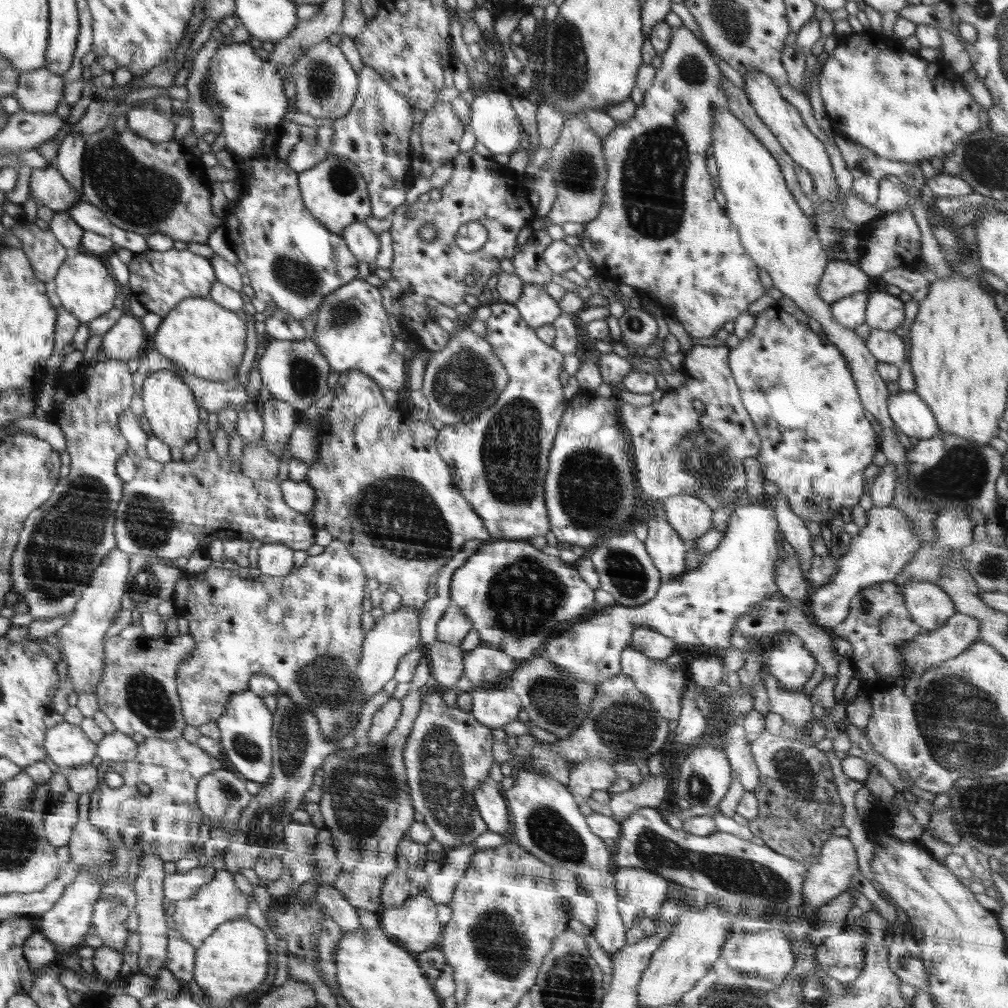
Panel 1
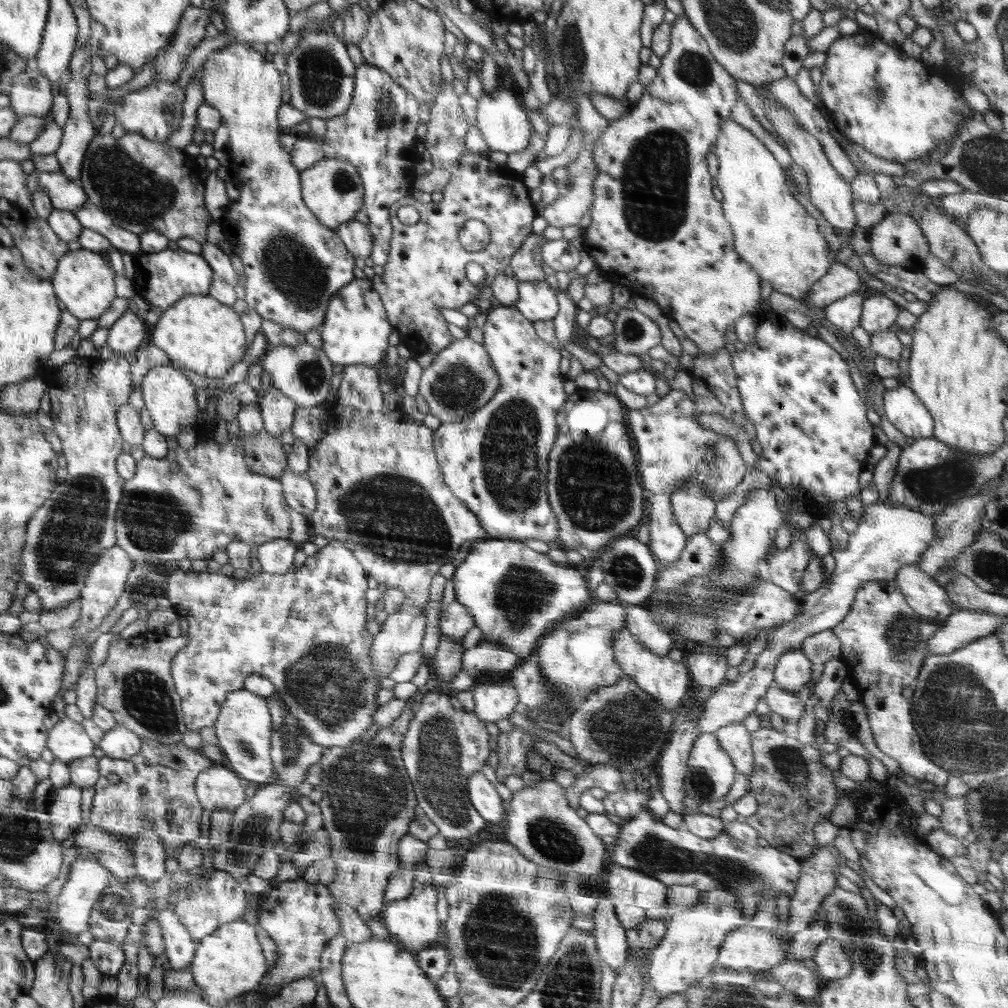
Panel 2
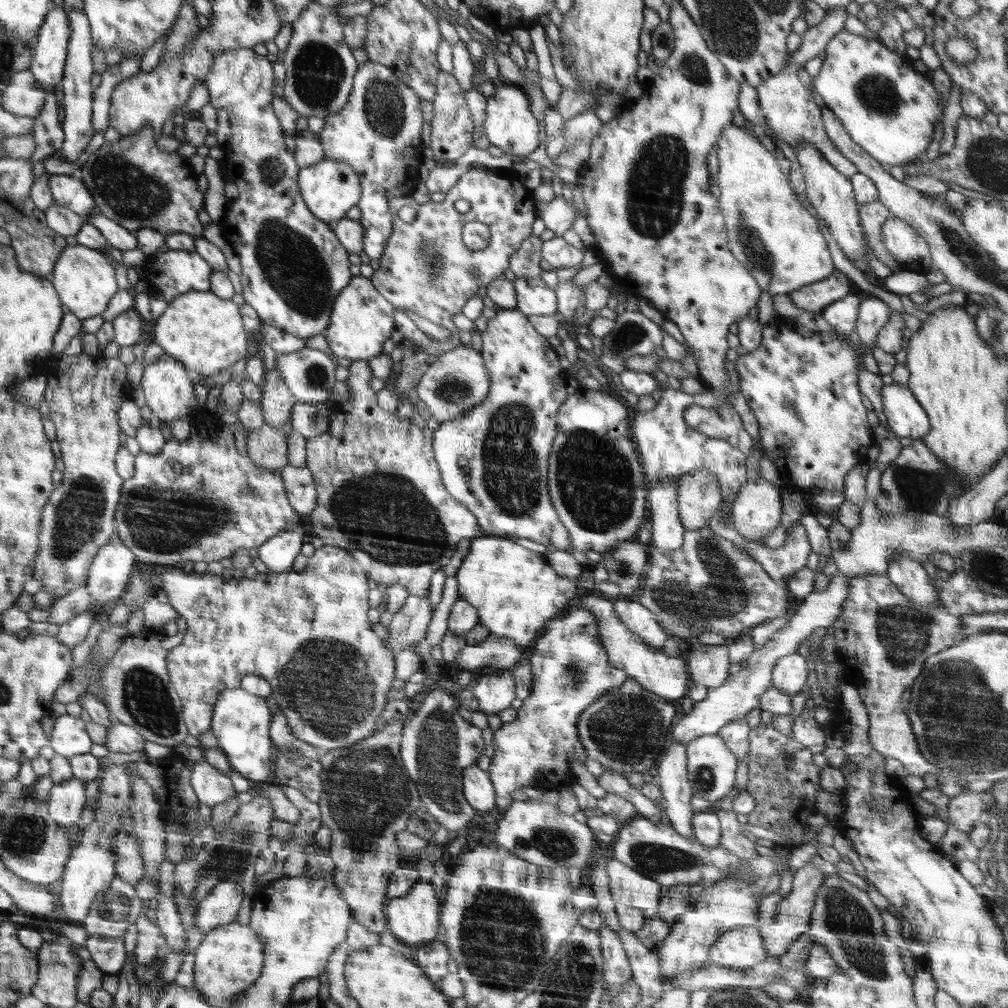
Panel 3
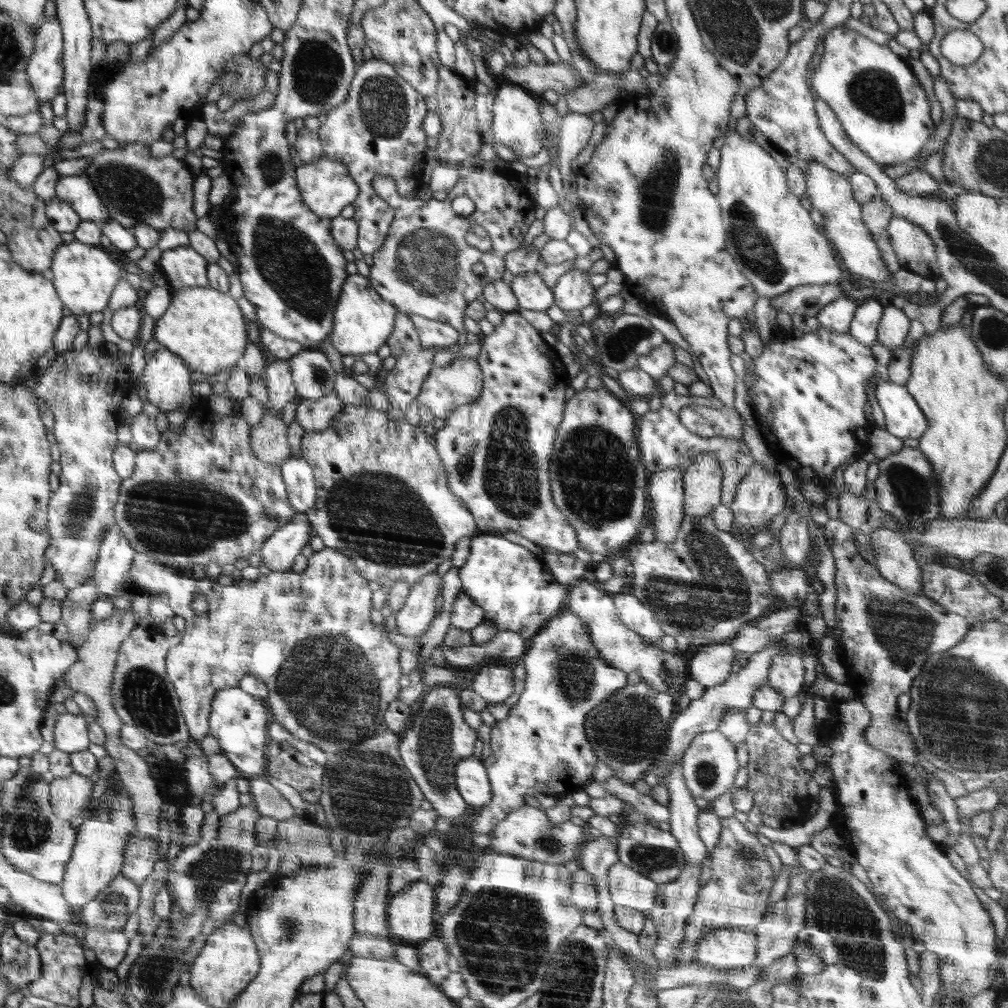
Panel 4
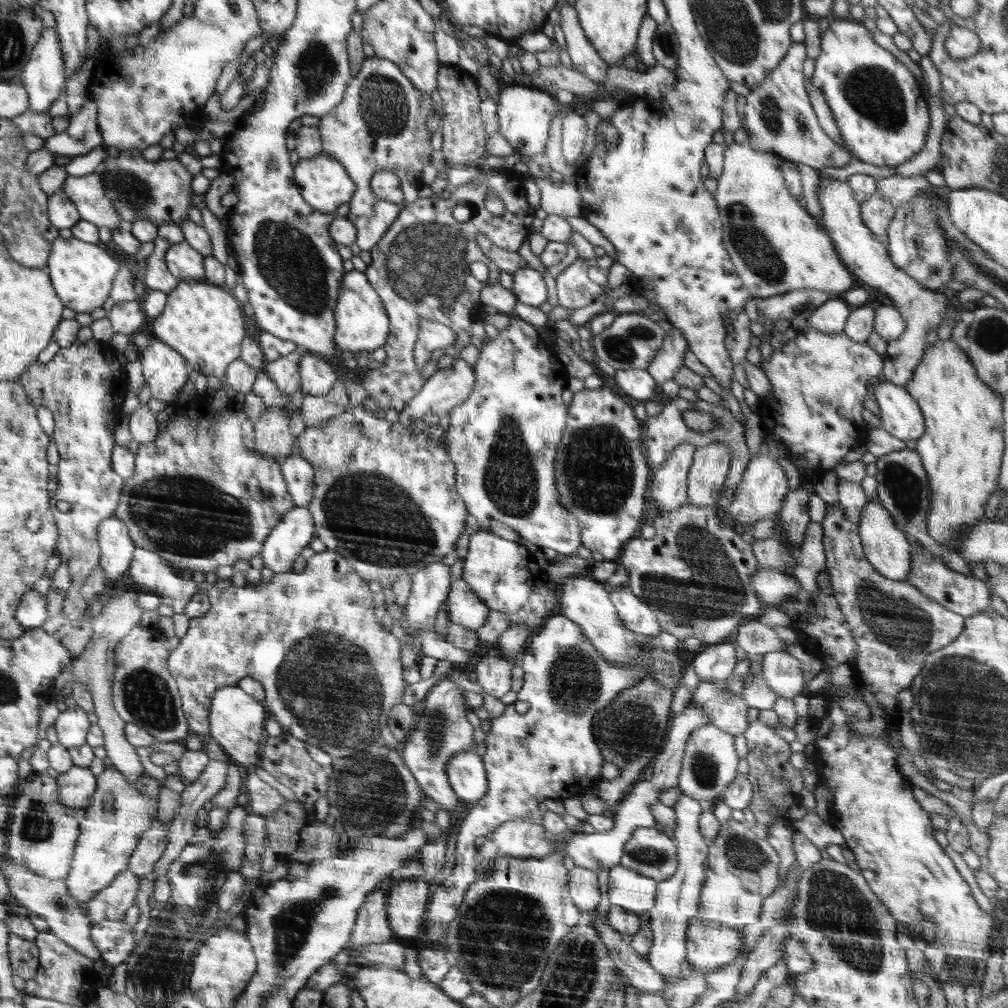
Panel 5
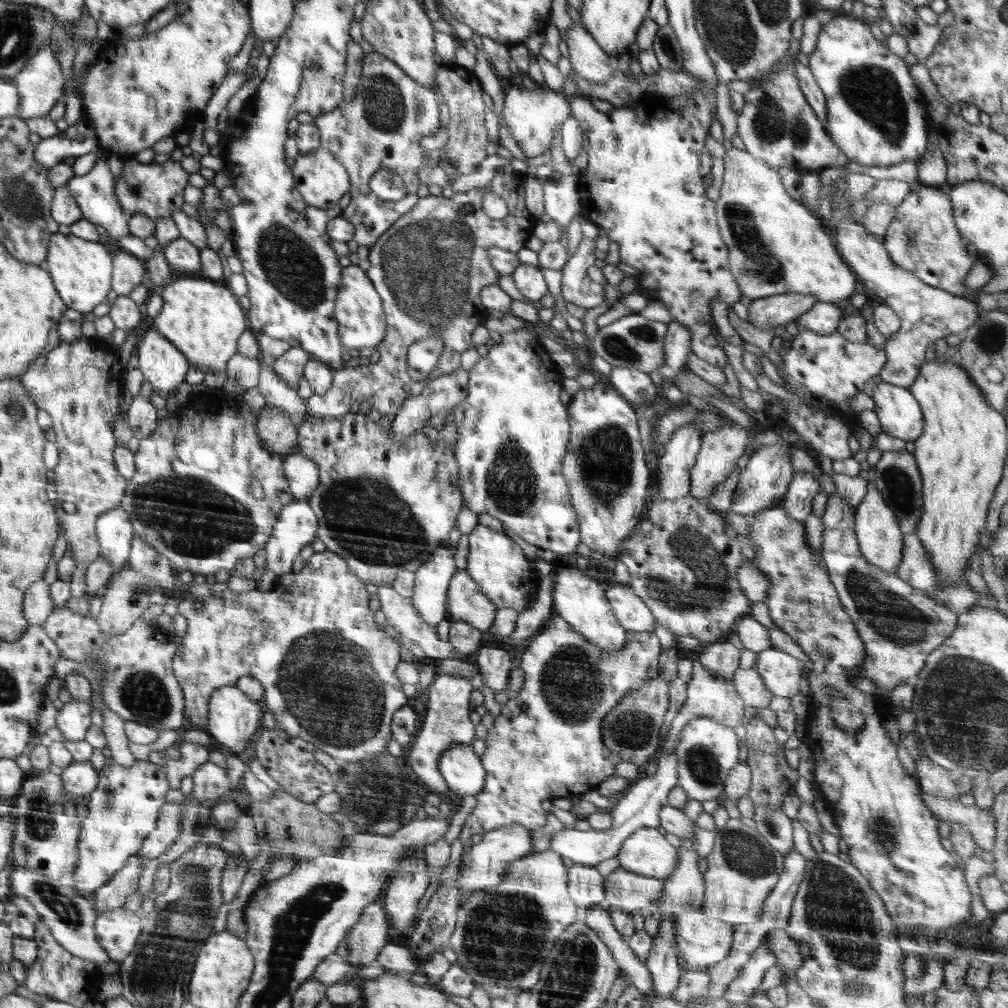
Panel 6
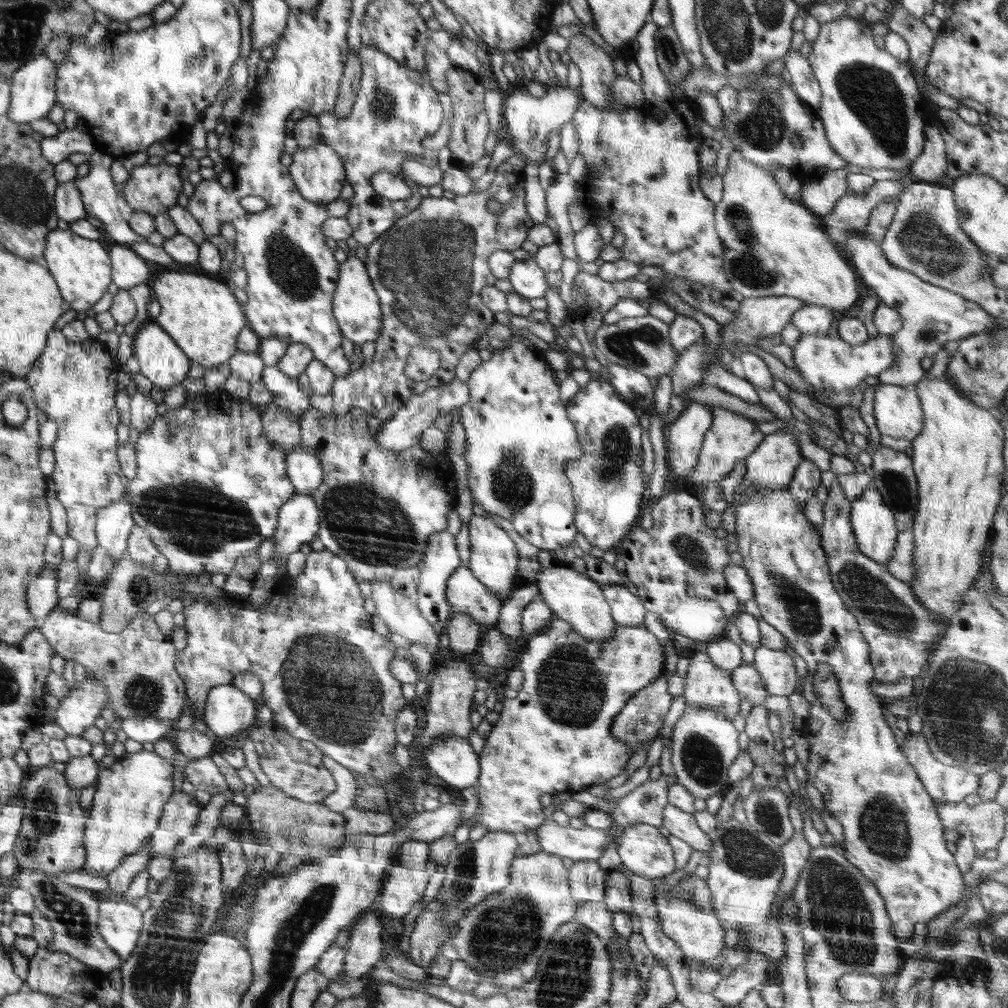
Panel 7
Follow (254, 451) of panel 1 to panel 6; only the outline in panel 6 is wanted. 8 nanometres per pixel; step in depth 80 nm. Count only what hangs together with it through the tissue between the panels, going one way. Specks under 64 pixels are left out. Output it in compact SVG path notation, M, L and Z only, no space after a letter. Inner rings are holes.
M266 404L257 415L258 440L266 450L280 456L297 452L297 428L286 411Z

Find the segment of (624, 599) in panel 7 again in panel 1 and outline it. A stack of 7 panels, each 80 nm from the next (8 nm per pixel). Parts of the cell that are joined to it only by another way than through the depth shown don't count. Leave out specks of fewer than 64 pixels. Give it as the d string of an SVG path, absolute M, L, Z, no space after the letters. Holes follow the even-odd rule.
M636 627L631 636L631 644L644 655L661 661L665 661L677 651L676 646L674 646L675 642L671 638L650 627Z

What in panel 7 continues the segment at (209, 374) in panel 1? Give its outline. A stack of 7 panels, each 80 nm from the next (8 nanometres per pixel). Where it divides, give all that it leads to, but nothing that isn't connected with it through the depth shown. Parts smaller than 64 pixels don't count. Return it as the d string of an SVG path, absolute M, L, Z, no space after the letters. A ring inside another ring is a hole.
M164 271L153 272L149 285L152 297L161 306L160 314L154 321L177 341L190 360L212 371L216 364L226 362L236 354L236 338L247 326L247 318L244 318L238 300L228 286L224 286L224 282L214 282L206 275Z

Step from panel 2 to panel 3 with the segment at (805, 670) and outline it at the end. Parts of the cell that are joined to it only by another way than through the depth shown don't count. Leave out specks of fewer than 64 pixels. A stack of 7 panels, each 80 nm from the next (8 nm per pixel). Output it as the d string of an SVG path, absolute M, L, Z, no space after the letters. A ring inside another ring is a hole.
M792 653L776 661L772 668L771 686L793 697L806 685L808 662L800 653Z

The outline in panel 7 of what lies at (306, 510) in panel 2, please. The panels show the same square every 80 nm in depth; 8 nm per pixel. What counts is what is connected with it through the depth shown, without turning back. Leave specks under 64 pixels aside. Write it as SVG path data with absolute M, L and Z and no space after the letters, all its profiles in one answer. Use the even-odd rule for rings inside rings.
M296 446L286 456L286 476L296 494L311 494L322 485L322 466L310 447Z

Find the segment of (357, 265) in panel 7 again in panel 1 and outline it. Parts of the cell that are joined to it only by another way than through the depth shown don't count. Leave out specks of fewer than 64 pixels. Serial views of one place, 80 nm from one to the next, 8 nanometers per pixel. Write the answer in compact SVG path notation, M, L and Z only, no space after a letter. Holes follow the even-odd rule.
M357 276L331 292L316 312L316 326L312 339L328 361L331 371L362 371L381 388L404 394L406 381L404 356L392 349L394 336L387 312L382 304L379 287Z

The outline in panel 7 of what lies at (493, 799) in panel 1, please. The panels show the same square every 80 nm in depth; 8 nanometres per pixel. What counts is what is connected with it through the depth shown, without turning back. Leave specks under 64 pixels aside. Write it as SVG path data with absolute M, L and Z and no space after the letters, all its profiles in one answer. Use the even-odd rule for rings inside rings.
M459 736L436 739L425 752L425 763L442 785L459 790L474 786L480 774L479 754Z

